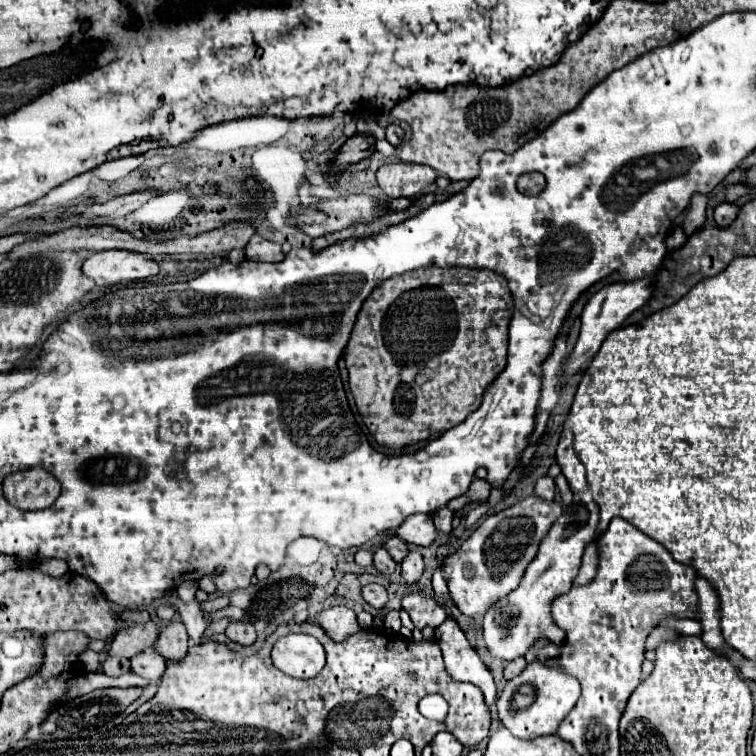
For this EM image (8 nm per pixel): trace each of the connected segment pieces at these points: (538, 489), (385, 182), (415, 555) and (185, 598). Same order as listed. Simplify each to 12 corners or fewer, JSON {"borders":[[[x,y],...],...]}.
{"borders":[[[541,477],[535,483],[535,495],[551,501],[555,483],[551,477]],[[387,163],[377,183],[389,197],[421,197],[435,185],[429,165]],[[409,551],[401,561],[405,583],[417,583],[423,573],[423,557]],[[185,581],[177,587],[183,603],[195,599],[197,583]]]}

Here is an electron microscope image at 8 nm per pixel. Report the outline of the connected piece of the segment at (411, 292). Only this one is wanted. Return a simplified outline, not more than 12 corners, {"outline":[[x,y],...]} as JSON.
{"outline":[[501,275],[375,287],[345,361],[399,451],[459,425],[505,367]]}

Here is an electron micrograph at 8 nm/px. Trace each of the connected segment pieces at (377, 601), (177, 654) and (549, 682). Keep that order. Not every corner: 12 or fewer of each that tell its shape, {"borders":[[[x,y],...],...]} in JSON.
{"borders":[[[367,583],[361,589],[363,599],[383,609],[387,603],[385,587]],[[181,621],[159,633],[155,649],[169,661],[183,659],[189,637]],[[557,657],[531,661],[497,699],[519,739],[553,735],[581,687]]]}

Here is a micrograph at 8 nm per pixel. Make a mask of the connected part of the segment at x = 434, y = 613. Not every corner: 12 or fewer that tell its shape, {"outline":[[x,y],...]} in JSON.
{"outline":[[421,593],[405,595],[409,611],[417,629],[435,629],[447,619],[435,599]]}

